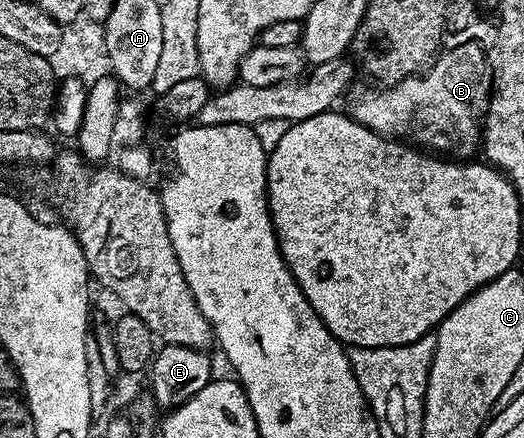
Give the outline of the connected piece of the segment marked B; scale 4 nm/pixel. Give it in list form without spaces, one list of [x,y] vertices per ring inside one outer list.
[[[470,42],[443,50],[421,73],[400,80],[394,86],[383,86],[376,90],[378,91],[362,87],[359,91],[351,90],[348,95],[350,118],[372,129],[372,133],[383,135],[385,139],[408,143],[426,153],[449,157],[454,161],[470,161],[479,154],[480,144],[483,142],[484,116],[492,92],[492,72],[480,43]]]

